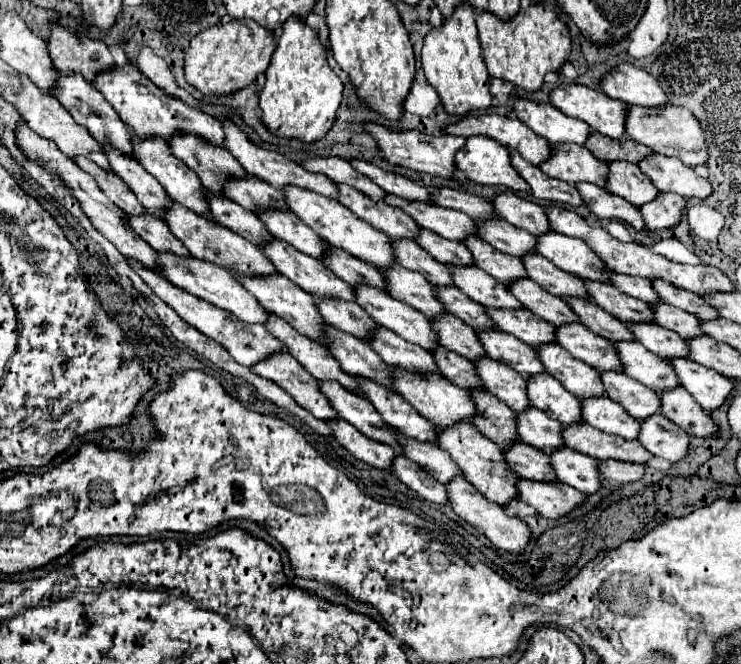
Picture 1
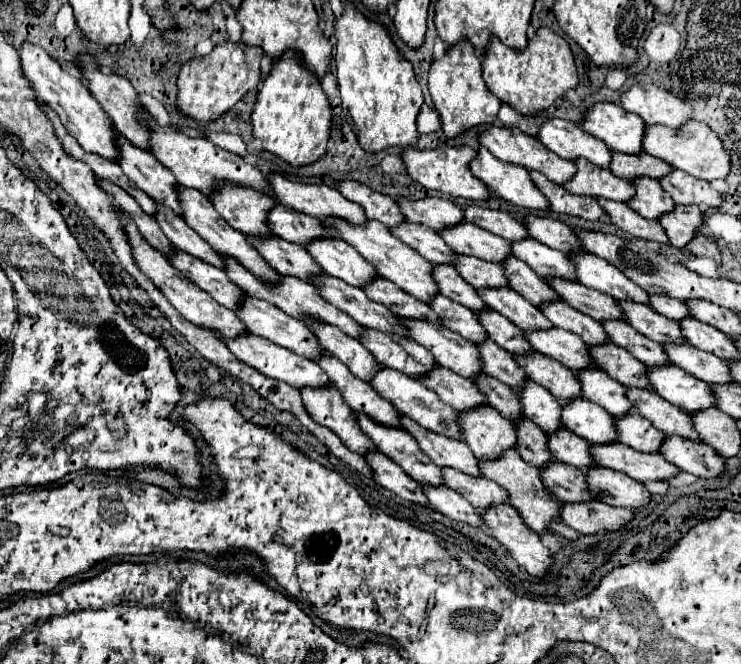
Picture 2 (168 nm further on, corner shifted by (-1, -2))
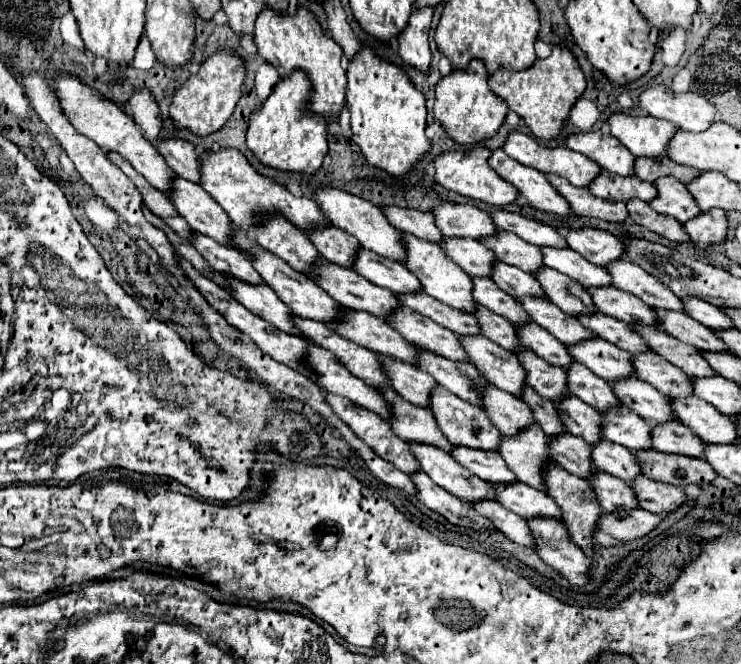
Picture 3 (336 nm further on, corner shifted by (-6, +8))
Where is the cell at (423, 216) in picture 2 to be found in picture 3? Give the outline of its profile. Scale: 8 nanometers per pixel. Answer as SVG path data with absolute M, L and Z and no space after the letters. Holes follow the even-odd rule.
M440 204L434 208L436 224L446 238L474 238L482 240L498 232L490 214L470 204Z

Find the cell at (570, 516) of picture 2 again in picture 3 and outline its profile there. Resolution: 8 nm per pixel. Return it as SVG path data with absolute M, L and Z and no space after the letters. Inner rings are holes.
M642 508L624 514L604 514L598 522L598 530L610 534L618 540L638 540L658 528L662 518L658 514L646 512Z

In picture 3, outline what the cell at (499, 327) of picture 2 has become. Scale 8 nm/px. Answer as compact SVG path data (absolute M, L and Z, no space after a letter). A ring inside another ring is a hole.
M534 322L518 328L518 336L524 346L528 346L532 352L542 356L546 362L554 366L562 366L568 370L568 364L572 364L572 356L568 356L568 348L560 344L550 332L544 332L544 328L536 326Z

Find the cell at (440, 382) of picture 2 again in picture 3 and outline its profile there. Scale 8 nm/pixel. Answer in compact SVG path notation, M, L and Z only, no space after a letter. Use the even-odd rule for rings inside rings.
M492 384L486 388L482 402L492 424L506 436L512 436L512 432L520 432L520 428L534 424L532 410L528 410L528 404L524 404L524 400L502 392Z

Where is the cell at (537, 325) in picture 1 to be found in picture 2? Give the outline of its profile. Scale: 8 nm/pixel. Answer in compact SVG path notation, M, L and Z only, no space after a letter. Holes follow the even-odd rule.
M551 328L551 330L535 330L535 334L525 332L527 342L537 350L543 352L557 362L565 364L571 370L581 370L585 366L591 366L591 358L587 354L587 344L561 328Z

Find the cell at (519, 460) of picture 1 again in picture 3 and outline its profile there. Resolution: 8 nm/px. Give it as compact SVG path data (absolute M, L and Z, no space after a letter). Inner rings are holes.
M594 472L590 478L594 492L598 496L598 502L606 512L628 512L632 508L638 508L636 494L632 492L632 486L620 478L614 478L606 472Z

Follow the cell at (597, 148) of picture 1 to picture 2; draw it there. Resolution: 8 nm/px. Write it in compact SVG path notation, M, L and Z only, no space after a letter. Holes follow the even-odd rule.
M613 152L609 170L623 180L633 180L637 176L661 178L671 172L671 166L667 166L667 162L663 162L661 158L655 158L647 152L643 152L643 154L615 154Z

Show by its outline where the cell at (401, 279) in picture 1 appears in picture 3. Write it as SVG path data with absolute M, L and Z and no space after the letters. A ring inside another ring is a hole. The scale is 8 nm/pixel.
M484 306L476 308L474 316L476 316L476 320L480 322L482 334L484 334L486 338L490 338L492 342L496 342L498 346L502 346L504 350L516 352L516 348L524 348L524 346L520 344L516 326L514 326L512 322L508 322L508 320L504 320L502 316L490 312L490 310L484 308Z

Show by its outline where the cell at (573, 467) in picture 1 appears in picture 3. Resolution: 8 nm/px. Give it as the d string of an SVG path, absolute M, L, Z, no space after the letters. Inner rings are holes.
M638 476L632 482L632 488L638 496L640 508L654 514L674 512L686 502L686 492L680 486L654 482L654 480L648 480L646 476Z

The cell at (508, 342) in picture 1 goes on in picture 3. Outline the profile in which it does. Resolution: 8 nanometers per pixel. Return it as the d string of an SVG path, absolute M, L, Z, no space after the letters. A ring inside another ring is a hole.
M572 362L572 366L568 368L568 384L574 396L600 412L608 412L608 408L616 408L616 404L620 404L620 400L616 400L612 392L612 384L592 374L580 362Z

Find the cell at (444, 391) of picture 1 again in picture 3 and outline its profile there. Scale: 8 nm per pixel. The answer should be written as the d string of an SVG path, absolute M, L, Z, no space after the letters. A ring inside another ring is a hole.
M530 426L522 430L518 436L504 436L504 442L498 452L510 470L524 484L544 492L544 480L540 480L540 468L544 464L554 464L552 456L548 456L548 438L542 428Z

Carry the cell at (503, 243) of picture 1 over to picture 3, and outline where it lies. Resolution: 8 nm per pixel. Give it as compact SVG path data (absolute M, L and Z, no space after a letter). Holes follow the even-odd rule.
M542 248L544 264L548 268L554 268L572 280L584 284L584 288L600 288L610 286L610 274L606 268L596 266L582 258L578 252L570 248Z

